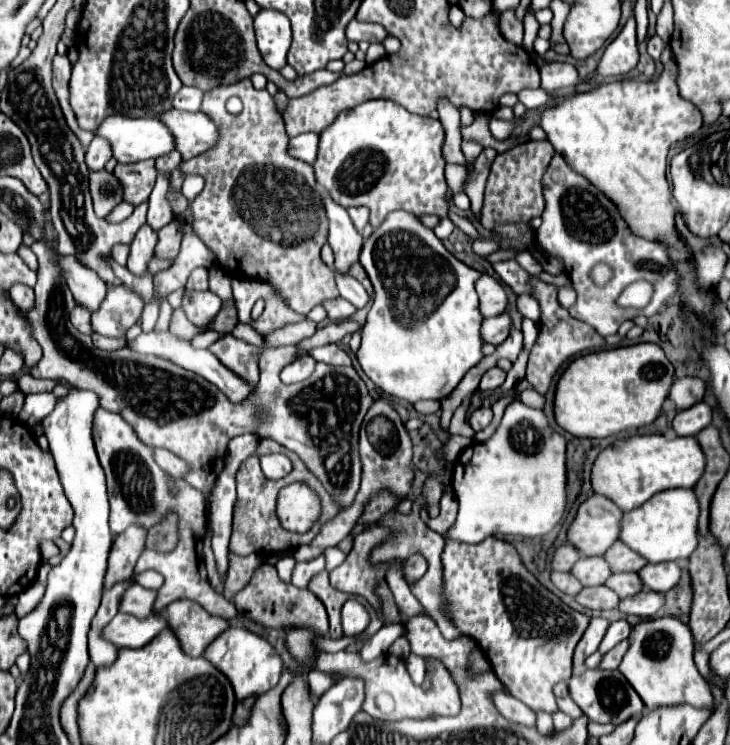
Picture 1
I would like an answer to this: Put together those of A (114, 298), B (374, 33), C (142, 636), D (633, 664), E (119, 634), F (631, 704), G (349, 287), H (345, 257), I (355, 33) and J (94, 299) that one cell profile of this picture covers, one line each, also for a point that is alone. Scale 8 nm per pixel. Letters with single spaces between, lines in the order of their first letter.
A
B I
C E
D
F
G
H
J

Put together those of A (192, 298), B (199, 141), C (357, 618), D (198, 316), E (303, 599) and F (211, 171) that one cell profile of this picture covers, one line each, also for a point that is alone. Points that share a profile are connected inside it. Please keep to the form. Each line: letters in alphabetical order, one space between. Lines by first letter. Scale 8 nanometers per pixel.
A D
B
C
E
F

